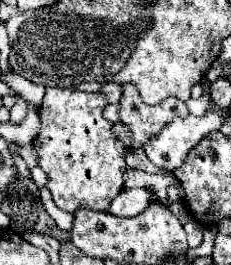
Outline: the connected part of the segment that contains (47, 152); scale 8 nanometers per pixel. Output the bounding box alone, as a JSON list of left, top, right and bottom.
[33,88,125,212]

